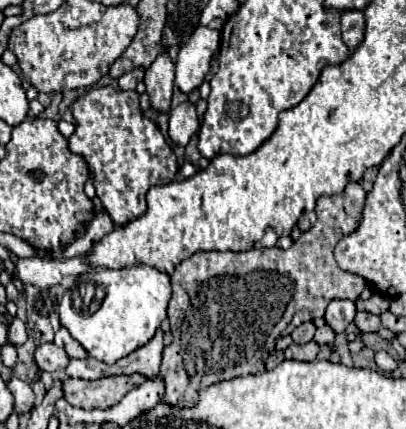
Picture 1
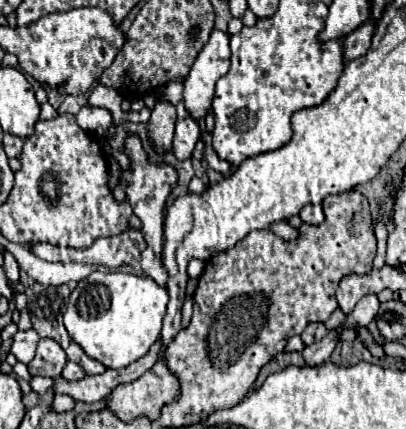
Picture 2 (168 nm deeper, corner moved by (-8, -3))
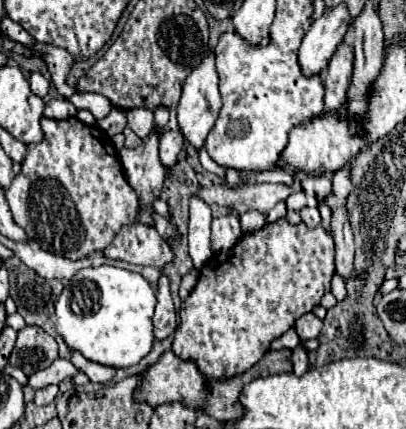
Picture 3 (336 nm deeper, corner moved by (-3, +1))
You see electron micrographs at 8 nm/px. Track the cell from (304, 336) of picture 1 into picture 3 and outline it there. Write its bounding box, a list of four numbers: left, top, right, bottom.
[293,312,323,342]

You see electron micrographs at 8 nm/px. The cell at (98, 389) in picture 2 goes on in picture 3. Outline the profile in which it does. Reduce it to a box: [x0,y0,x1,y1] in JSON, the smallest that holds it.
[153,274,177,338]

